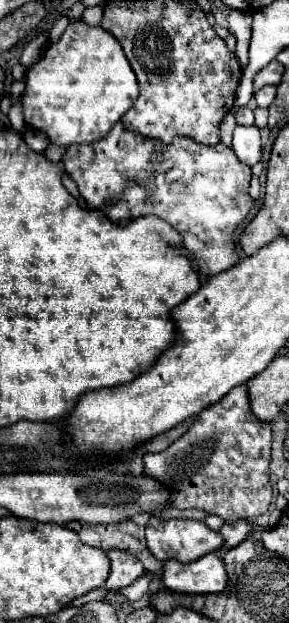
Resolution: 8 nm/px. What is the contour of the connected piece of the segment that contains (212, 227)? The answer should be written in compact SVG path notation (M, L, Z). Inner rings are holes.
M117 123L99 143L67 147L61 161L69 177L77 183L79 193L89 203L89 207L103 211L111 221L125 221L143 215L153 215L167 221L181 235L183 247L193 255L193 261L197 263L201 273L215 275L239 261L233 233L237 225L243 223L255 201L249 195L251 167L235 159L231 147L223 143L201 145L189 137L175 137L173 143L165 145L160 141L135 135L121 127L121 123Z

